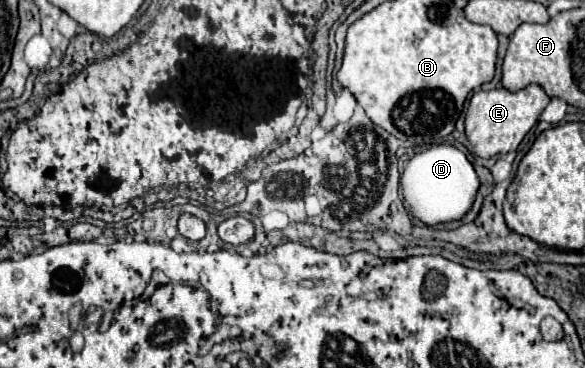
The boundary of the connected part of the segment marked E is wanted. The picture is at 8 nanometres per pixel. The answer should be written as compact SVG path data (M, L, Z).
M527 85L521 91L505 91L505 89L491 89L491 91L477 91L473 93L465 117L465 135L471 143L471 153L477 157L489 159L493 155L503 155L515 151L521 139L529 133L529 129L537 123L541 111L547 107L551 99L539 85Z

